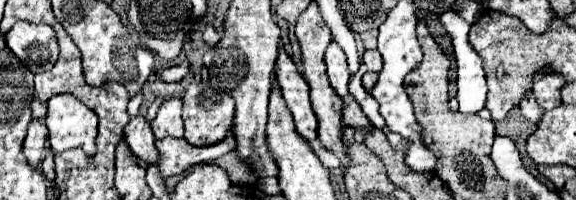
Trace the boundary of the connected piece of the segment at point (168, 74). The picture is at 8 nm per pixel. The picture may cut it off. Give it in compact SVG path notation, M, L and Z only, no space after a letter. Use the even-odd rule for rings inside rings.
M183 61L181 65L171 65L171 67L163 69L161 79L163 79L163 81L169 81L169 83L171 83L171 81L181 81L189 71L191 71L189 61Z

